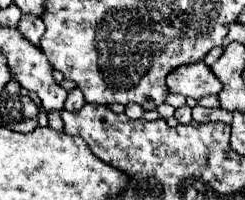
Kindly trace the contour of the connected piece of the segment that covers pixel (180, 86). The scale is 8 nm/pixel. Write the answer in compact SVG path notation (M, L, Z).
M204 61L174 69L174 73L170 73L166 83L170 85L170 93L180 93L184 97L194 99L222 91L222 83Z

